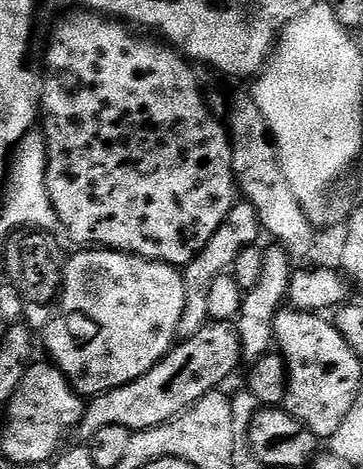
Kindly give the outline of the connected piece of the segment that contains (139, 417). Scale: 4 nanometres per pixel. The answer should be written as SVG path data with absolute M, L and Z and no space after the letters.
M210 321L205 324L195 337L178 342L173 350L161 360L159 365L155 365L143 377L139 377L133 383L123 385L119 389L111 389L102 395L92 396L88 400L83 417L75 429L80 442L87 445L99 429L108 429L111 426L121 425L128 431L146 431L155 429L159 425L169 423L177 415L182 415L189 407L194 407L198 401L207 393L218 390L222 386L224 379L229 379L233 375L233 370L237 366L242 366L241 358L241 338L237 334L236 326L225 321Z

